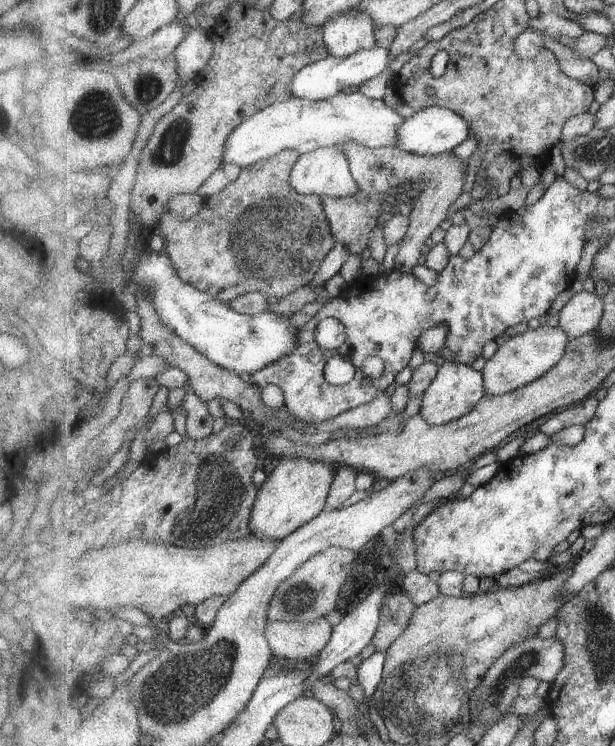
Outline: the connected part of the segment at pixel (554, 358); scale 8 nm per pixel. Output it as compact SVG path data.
M543 325L536 329L527 329L519 336L505 341L486 362L485 368L482 370L486 394L509 394L518 388L523 388L535 382L541 376L545 376L547 372L563 360L570 339L563 328Z

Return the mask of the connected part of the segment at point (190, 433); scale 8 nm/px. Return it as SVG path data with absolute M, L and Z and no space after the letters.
M194 391L183 397L182 406L187 412L187 437L199 440L213 434L216 418L211 416L207 403L201 402L201 398Z

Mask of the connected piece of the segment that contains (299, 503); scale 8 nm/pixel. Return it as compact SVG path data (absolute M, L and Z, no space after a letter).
M282 458L258 490L258 499L251 513L252 534L259 538L287 538L304 524L317 518L326 508L338 467L307 458Z

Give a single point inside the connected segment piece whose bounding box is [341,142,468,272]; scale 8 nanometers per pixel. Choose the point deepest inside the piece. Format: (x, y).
(437, 180)

